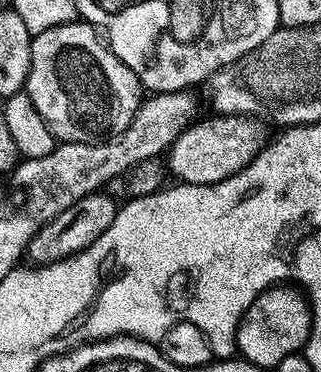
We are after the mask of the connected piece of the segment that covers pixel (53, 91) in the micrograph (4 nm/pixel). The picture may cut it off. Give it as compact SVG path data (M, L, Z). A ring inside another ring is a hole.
M87 23L50 27L50 31L42 31L33 36L32 62L26 92L30 99L34 99L38 115L46 119L46 127L50 127L50 131L60 143L77 141L97 145L100 141L109 141L122 135L122 131L130 127L142 100L142 86L134 71L130 71L130 67L126 67L122 59L112 54L101 34Z

